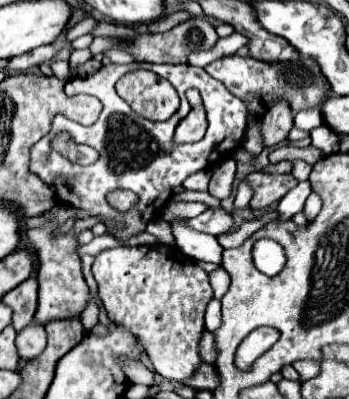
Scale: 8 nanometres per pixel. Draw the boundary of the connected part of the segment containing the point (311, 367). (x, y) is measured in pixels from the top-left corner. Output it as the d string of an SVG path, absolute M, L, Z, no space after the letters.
M298 360L292 366L298 370L298 374L300 374L302 380L310 380L310 378L314 378L320 372L318 362L312 362L312 360Z

